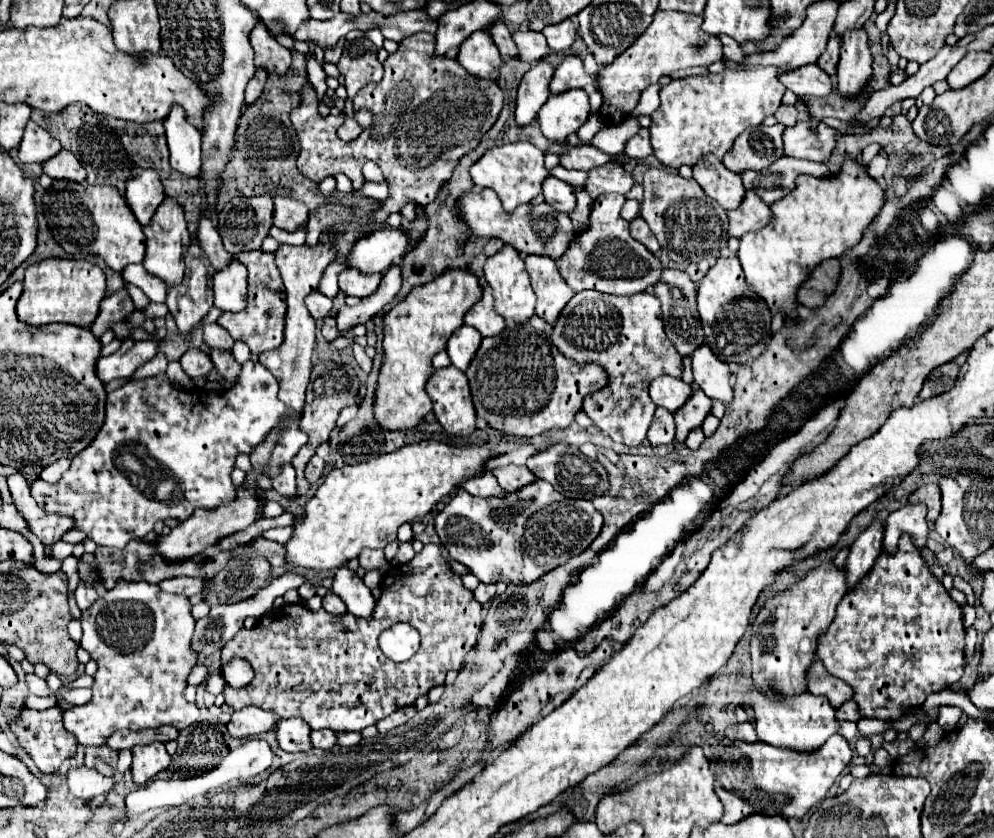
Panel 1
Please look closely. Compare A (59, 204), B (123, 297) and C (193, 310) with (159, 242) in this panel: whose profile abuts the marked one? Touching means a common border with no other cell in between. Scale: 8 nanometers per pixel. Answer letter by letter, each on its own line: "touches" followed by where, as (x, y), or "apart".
A: touches (144, 244)
B: apart
C: touches (184, 264)

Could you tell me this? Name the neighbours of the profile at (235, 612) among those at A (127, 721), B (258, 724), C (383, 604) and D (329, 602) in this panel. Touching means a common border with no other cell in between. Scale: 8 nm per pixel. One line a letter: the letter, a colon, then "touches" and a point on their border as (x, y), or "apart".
A: touches (192, 639)
B: apart
C: touches (231, 638)
D: apart

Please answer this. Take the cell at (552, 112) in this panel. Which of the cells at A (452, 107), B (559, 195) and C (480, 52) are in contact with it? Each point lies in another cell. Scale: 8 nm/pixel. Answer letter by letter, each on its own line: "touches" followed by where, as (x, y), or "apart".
A: apart
B: apart
C: apart

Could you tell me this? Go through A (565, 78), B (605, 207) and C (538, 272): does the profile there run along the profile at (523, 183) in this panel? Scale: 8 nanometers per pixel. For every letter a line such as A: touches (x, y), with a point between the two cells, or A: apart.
A: apart
B: apart
C: apart

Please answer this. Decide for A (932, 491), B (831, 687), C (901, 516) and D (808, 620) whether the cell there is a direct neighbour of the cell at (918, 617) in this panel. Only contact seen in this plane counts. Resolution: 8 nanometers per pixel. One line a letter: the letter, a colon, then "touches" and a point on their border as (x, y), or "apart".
A: apart
B: touches (835, 676)
C: touches (898, 543)
D: touches (829, 625)

